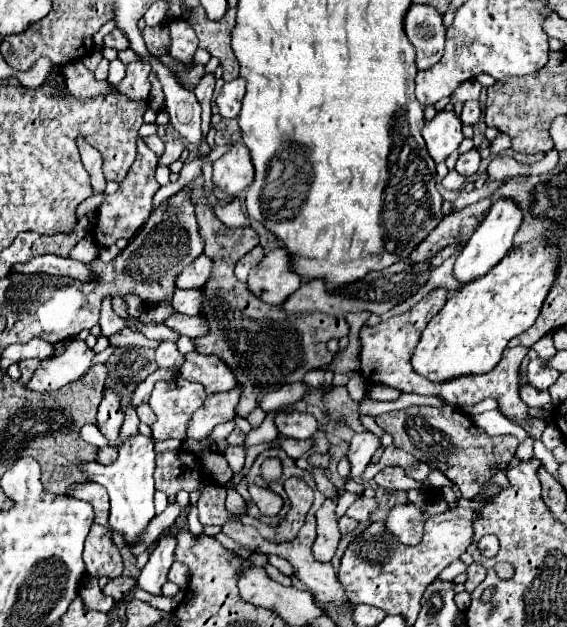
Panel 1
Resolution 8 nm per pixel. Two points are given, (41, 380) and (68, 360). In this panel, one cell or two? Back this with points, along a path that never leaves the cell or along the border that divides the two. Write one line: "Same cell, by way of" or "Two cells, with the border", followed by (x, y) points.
Same cell, by way of (56, 372)

